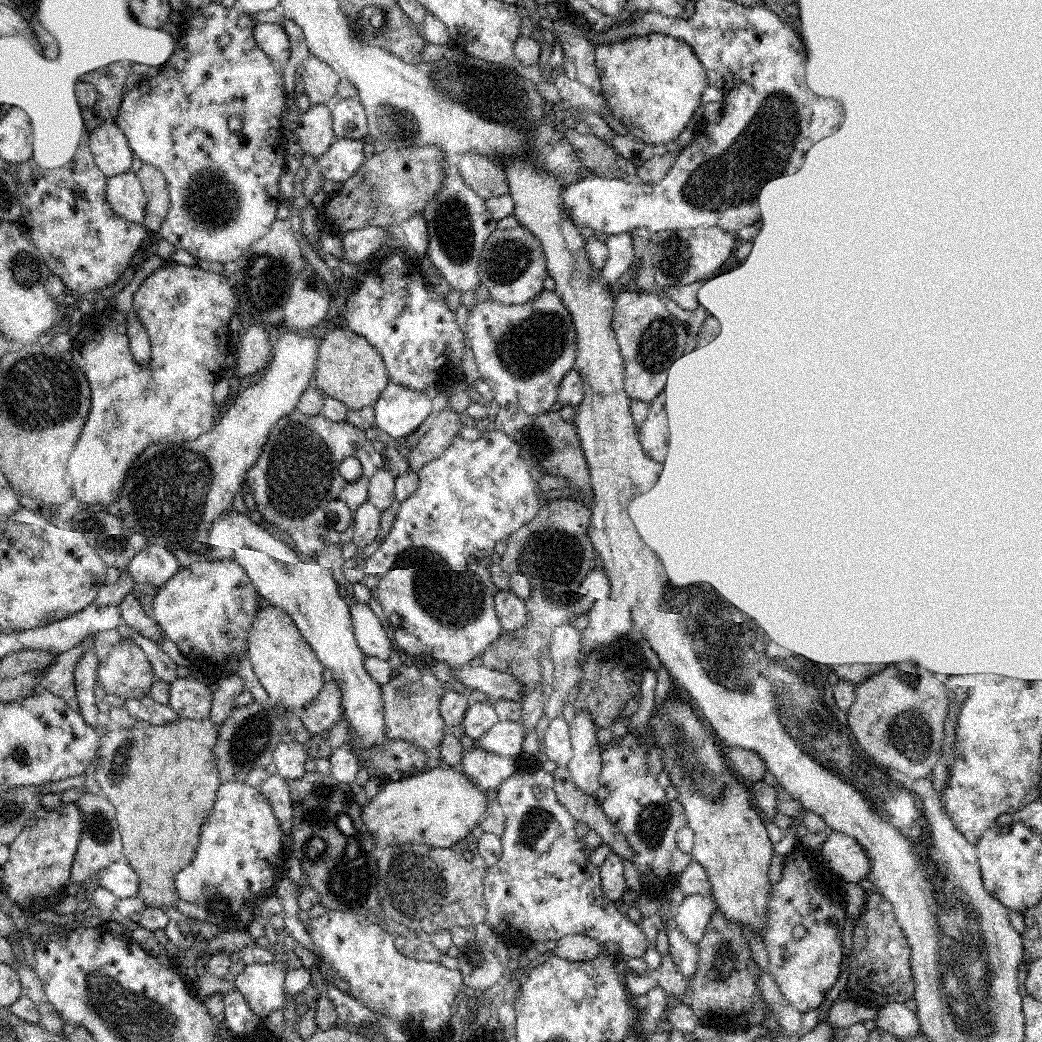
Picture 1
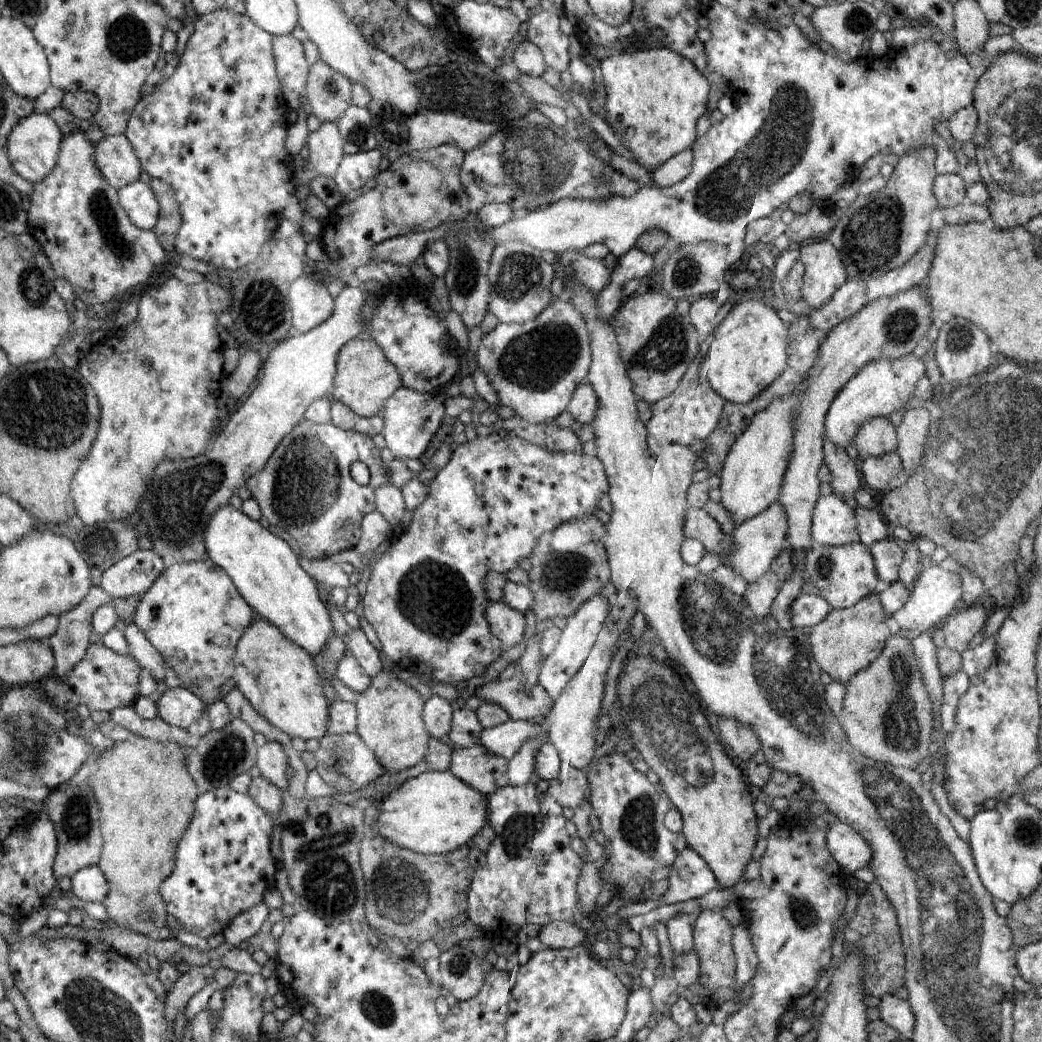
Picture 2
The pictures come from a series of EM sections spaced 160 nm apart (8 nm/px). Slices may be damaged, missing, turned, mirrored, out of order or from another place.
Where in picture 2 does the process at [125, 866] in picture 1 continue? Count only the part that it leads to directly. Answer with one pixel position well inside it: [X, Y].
[89, 885]

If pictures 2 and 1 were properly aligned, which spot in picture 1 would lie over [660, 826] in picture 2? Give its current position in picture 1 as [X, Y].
[669, 838]

